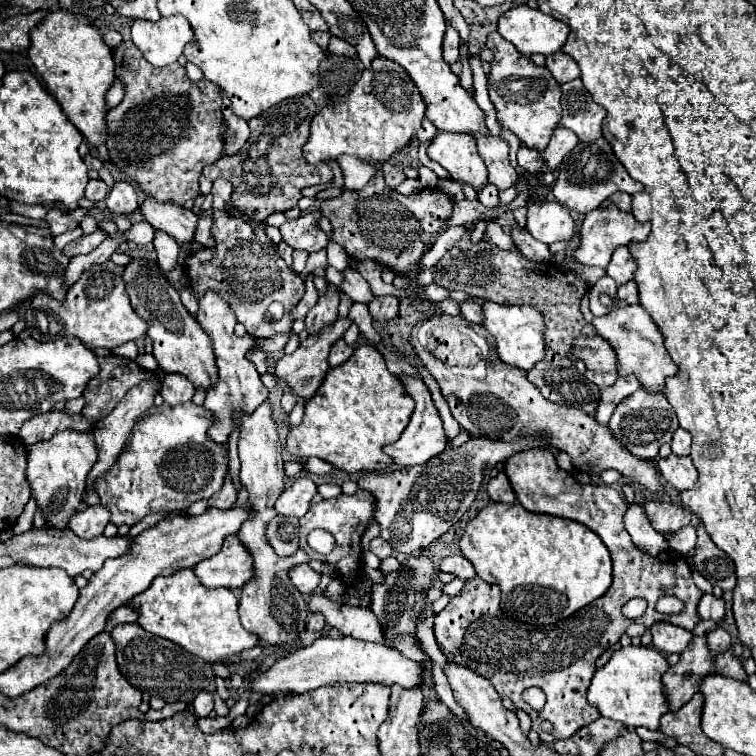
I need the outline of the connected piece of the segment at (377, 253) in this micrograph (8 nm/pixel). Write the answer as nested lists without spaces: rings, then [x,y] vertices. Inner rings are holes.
[[[379,171],[379,175],[375,175],[369,181],[367,187],[363,187],[359,191],[345,189],[339,197],[325,199],[321,203],[321,215],[327,217],[331,221],[331,227],[333,227],[331,239],[335,243],[339,243],[347,251],[349,257],[353,257],[357,261],[371,259],[371,261],[395,271],[401,277],[417,277],[423,271],[419,261],[431,249],[433,233],[437,233],[447,223],[447,219],[451,217],[451,211],[453,211],[453,201],[441,189],[429,187],[429,189],[421,189],[413,195],[401,195],[395,189],[385,185],[381,171]]]

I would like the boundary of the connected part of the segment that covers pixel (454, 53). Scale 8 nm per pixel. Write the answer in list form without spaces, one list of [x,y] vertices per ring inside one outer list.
[[[451,25],[447,27],[447,33],[445,33],[445,41],[443,41],[443,57],[447,63],[455,63],[459,61],[459,35],[457,35],[457,29],[453,29]]]

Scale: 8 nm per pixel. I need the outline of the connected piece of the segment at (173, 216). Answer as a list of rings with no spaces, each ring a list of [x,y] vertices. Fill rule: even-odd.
[[[145,199],[141,211],[155,229],[169,233],[179,245],[195,241],[197,215],[191,209],[185,209],[175,203],[159,203],[155,199]]]

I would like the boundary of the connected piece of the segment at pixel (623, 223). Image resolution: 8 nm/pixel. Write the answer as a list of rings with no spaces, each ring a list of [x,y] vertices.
[[[607,205],[607,207],[597,207],[593,211],[589,211],[583,219],[581,231],[579,231],[579,245],[573,253],[575,261],[585,263],[585,265],[595,265],[595,267],[607,267],[611,253],[621,247],[621,245],[629,245],[629,241],[643,241],[649,235],[649,223],[637,223],[633,219],[633,215],[623,213],[619,207]]]

